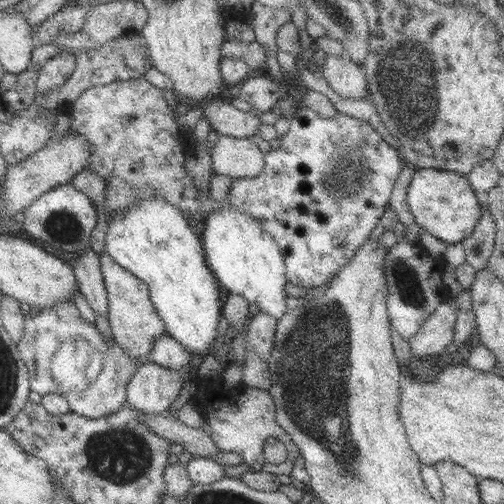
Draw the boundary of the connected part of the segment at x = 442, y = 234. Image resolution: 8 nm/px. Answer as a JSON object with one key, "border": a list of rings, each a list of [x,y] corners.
{"border":[[[416,169],[407,189],[407,204],[415,222],[426,232],[446,242],[449,246],[462,243],[473,232],[483,208],[465,175],[438,169]]]}

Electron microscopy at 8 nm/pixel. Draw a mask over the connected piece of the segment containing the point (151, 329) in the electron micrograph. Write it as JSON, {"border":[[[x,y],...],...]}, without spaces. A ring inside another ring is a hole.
{"border":[[[102,251],[99,257],[108,295],[107,319],[113,338],[135,361],[142,364],[148,361],[146,356],[152,350],[154,339],[167,334],[165,324],[150,300],[147,284],[116,264],[106,251]]]}

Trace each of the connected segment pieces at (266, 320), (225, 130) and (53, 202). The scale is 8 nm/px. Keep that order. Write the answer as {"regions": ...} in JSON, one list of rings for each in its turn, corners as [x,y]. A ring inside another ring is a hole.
{"regions":[[[[259,311],[250,321],[245,337],[246,352],[256,353],[266,361],[274,346],[278,319]]],[[[212,99],[205,101],[200,107],[211,128],[221,135],[254,138],[257,134],[257,126],[261,122],[256,111],[243,112],[228,102]]],[[[72,183],[61,184],[38,197],[23,212],[25,214],[22,228],[34,239],[66,252],[82,252],[90,246],[92,230],[96,228],[96,207],[93,200],[72,186]]]]}

